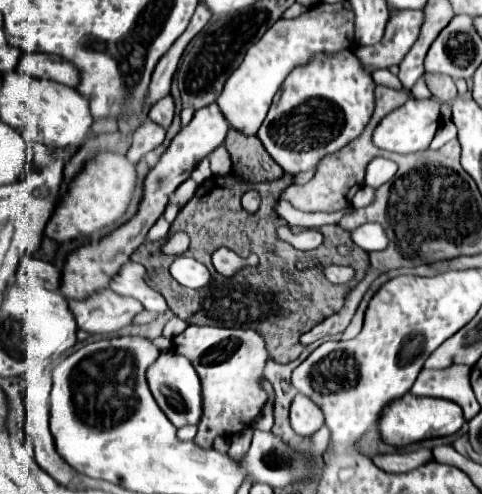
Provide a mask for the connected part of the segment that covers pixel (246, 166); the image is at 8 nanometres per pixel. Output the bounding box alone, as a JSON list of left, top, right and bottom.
[225,130,283,182]

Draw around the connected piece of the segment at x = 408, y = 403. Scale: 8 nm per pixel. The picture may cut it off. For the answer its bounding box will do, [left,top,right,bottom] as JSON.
[377,394,465,448]

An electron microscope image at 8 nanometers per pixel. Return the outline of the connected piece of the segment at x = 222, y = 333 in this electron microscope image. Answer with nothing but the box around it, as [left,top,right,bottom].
[173,326,269,448]

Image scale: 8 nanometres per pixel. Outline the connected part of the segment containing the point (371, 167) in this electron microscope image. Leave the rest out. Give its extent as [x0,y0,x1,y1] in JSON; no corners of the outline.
[365,158,395,188]

